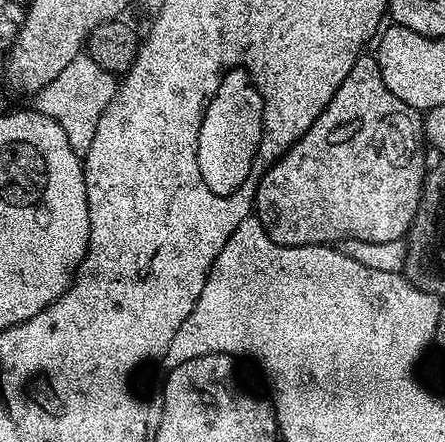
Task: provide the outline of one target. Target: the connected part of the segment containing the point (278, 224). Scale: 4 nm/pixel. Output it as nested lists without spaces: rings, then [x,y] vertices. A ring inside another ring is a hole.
[[[364,53],[356,61],[356,65],[352,65],[352,73],[348,73],[348,77],[344,77],[344,85],[340,85],[340,89],[336,89],[332,101],[328,101],[324,113],[320,113],[320,117],[316,117],[316,121],[308,129],[308,133],[304,133],[304,137],[300,137],[300,141],[291,145],[286,150],[286,154],[276,160],[264,173],[258,191],[254,194],[256,217],[262,222],[262,227],[272,242],[285,247],[303,247],[317,243],[340,245],[345,239],[355,239],[356,241],[405,240],[406,232],[412,225],[418,202],[422,196],[422,182],[426,180],[428,162],[426,163],[425,150],[427,151],[427,148],[424,146],[424,132],[419,112],[392,95],[388,85],[384,85],[384,81],[380,77],[380,65],[377,58],[373,54]]]

